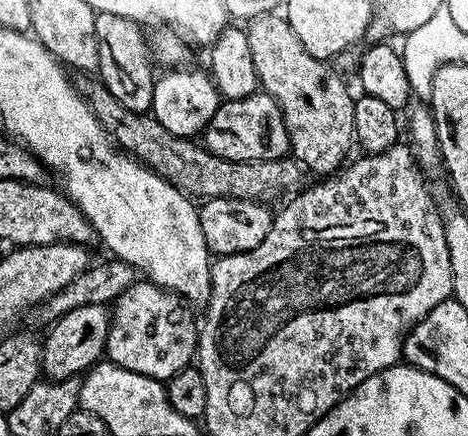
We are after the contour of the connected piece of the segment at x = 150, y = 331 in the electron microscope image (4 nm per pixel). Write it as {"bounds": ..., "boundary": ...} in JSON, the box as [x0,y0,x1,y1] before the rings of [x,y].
{"bounds":[105,279,199,383],"boundary":[[[140,279],[128,291],[124,291],[112,303],[110,330],[106,340],[105,356],[136,375],[148,375],[163,383],[169,381],[176,371],[187,368],[195,360],[198,351],[199,322],[190,314],[191,306],[168,289],[161,289],[149,279]]]}

